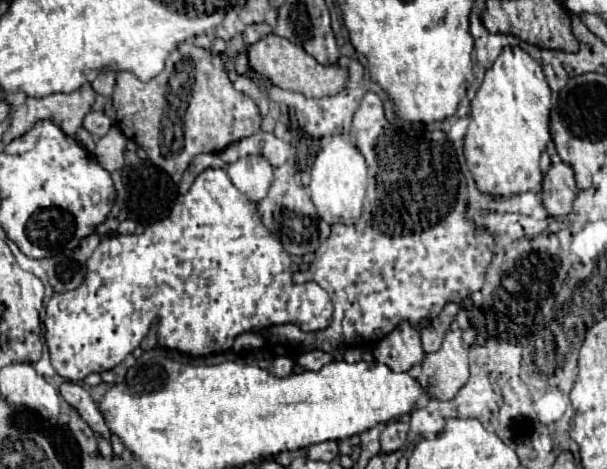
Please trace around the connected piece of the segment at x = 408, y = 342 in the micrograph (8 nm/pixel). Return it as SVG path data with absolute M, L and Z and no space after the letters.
M401 322L391 334L387 334L373 354L377 362L387 364L393 372L407 372L425 358L419 332L409 322Z

